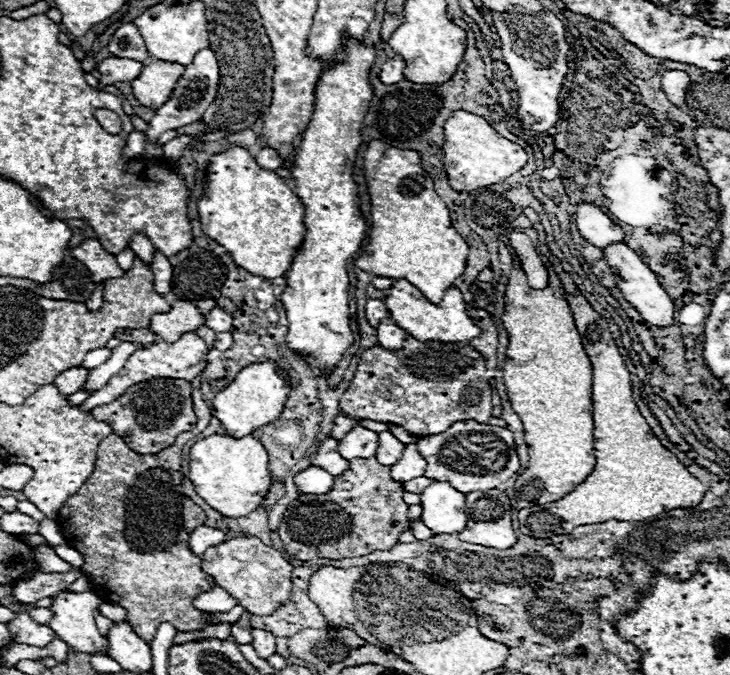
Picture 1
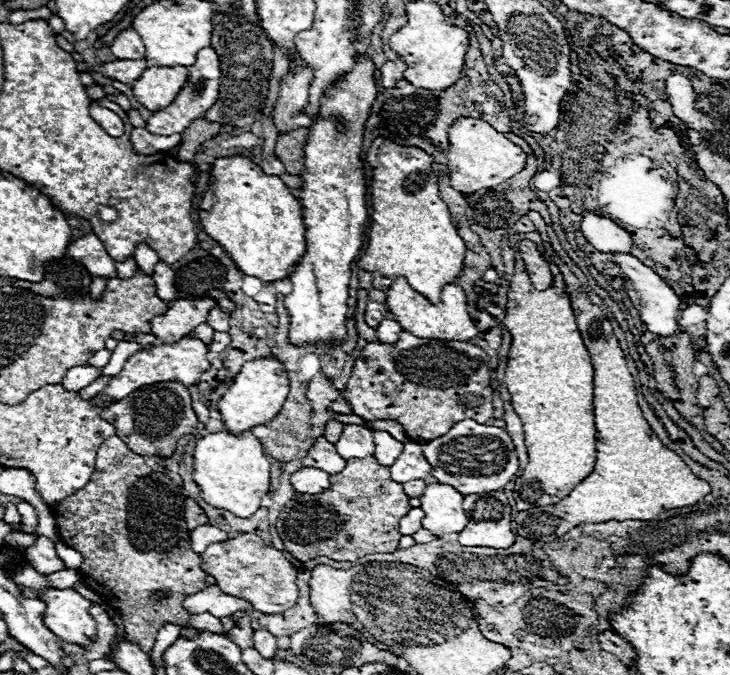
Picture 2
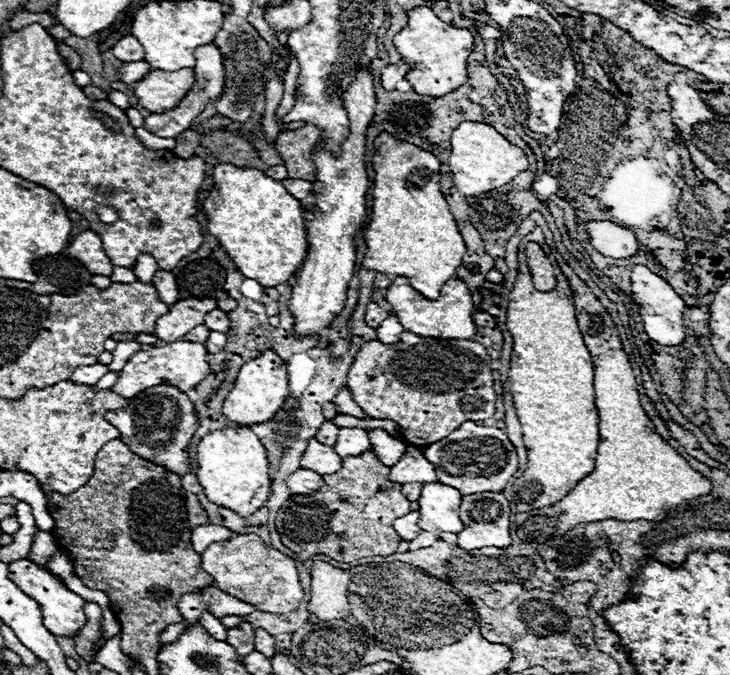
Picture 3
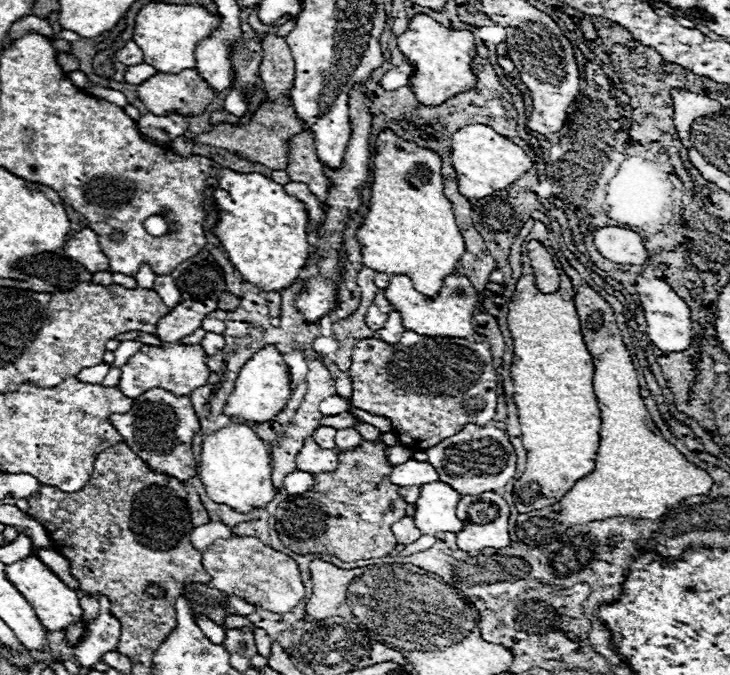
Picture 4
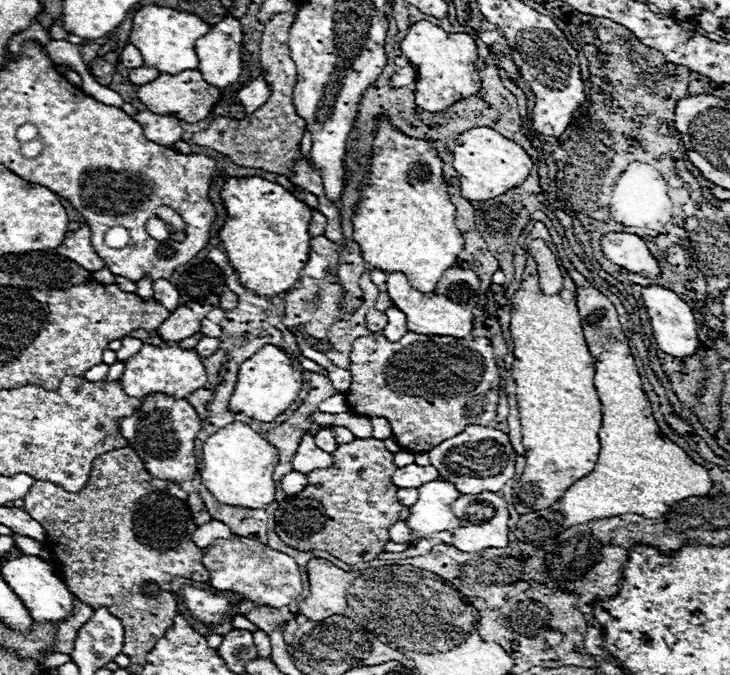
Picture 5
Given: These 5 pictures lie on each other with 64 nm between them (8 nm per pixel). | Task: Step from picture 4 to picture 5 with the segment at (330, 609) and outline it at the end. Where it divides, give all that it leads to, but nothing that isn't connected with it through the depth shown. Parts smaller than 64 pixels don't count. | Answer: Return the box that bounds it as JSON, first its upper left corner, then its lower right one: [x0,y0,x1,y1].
[300,558,352,620]

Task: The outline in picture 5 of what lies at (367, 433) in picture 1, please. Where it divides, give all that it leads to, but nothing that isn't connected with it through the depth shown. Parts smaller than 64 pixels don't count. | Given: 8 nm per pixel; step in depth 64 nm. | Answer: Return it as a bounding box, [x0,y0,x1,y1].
[330,426,354,444]

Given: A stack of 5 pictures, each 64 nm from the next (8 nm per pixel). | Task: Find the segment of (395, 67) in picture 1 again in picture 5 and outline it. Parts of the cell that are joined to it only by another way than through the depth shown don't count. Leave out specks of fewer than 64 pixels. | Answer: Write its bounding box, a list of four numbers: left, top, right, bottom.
[392,66,416,86]

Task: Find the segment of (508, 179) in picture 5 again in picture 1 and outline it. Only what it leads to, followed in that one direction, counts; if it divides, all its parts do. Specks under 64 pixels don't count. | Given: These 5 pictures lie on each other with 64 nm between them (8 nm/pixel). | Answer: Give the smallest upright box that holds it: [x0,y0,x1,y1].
[442,110,526,192]

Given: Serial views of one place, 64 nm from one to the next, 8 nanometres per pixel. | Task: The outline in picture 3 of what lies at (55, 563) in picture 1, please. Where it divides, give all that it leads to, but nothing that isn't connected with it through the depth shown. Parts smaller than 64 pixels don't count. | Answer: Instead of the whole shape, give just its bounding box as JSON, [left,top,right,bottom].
[32,530,58,566]

